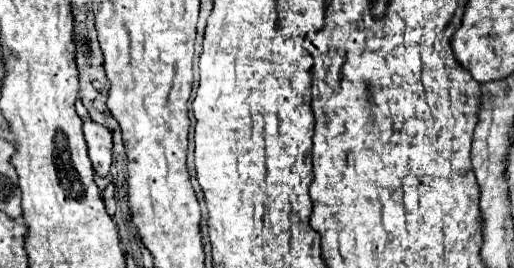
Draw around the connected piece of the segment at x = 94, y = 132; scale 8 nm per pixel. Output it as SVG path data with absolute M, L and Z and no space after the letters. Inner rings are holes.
M86 121L84 139L88 145L88 155L92 159L96 175L106 177L112 165L112 133L100 123Z

